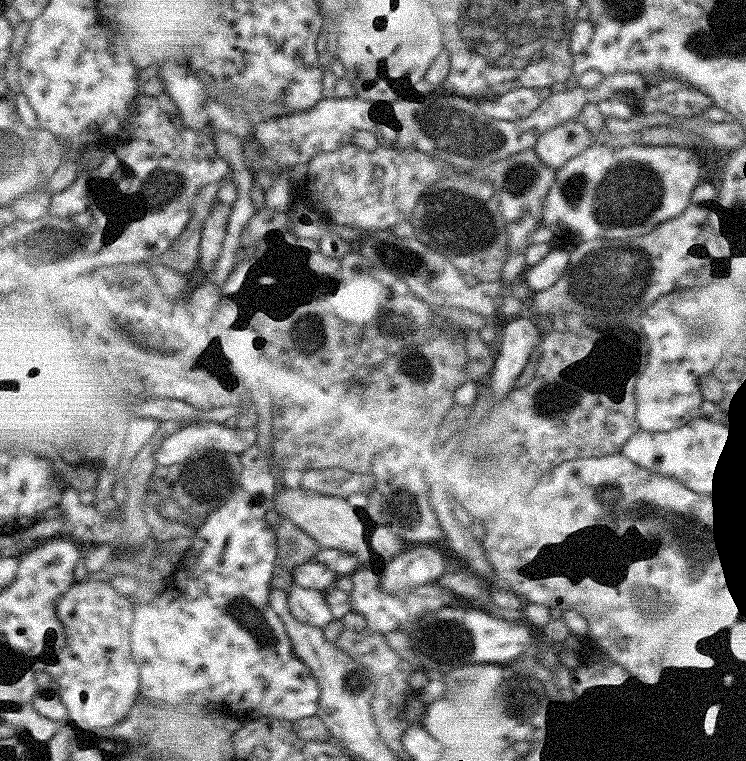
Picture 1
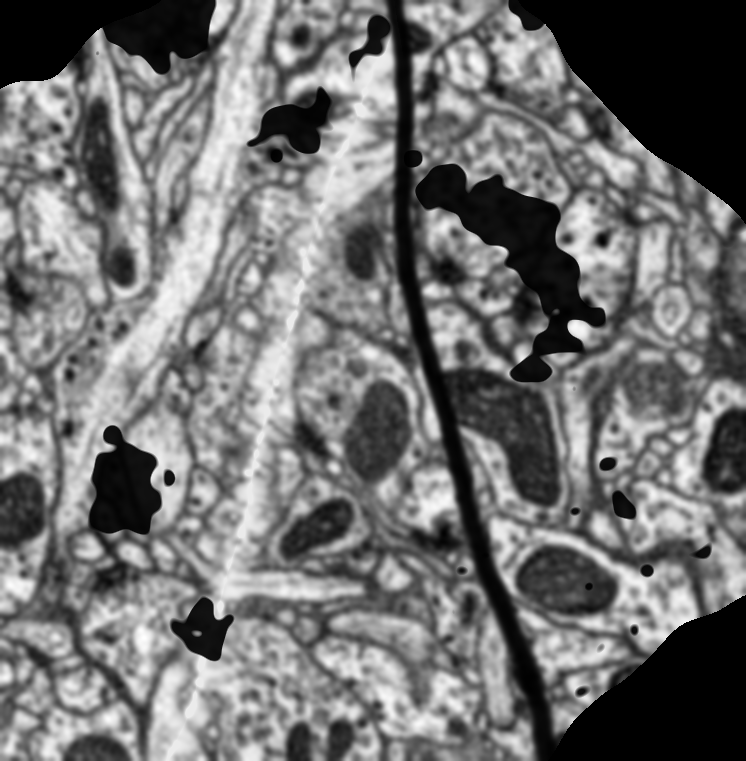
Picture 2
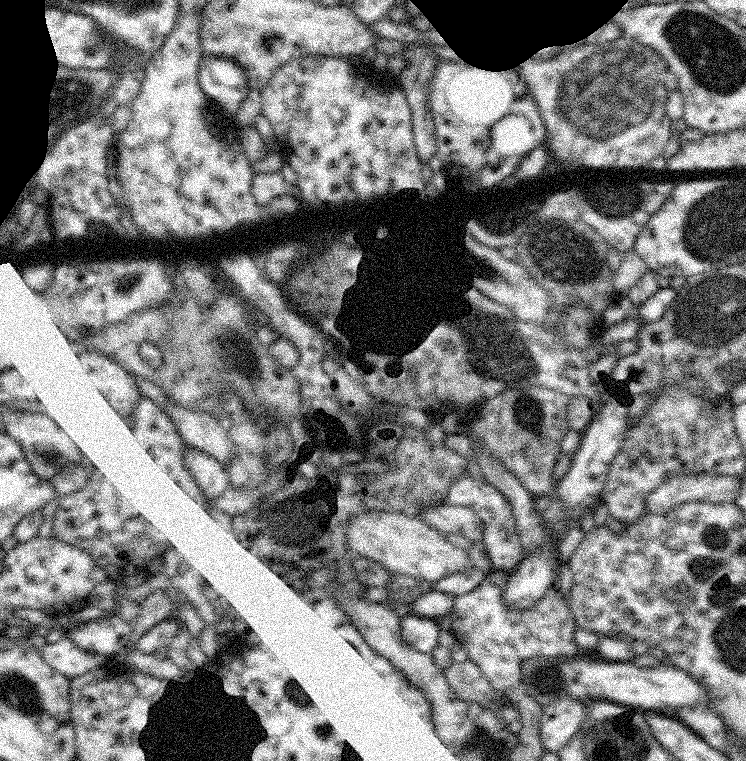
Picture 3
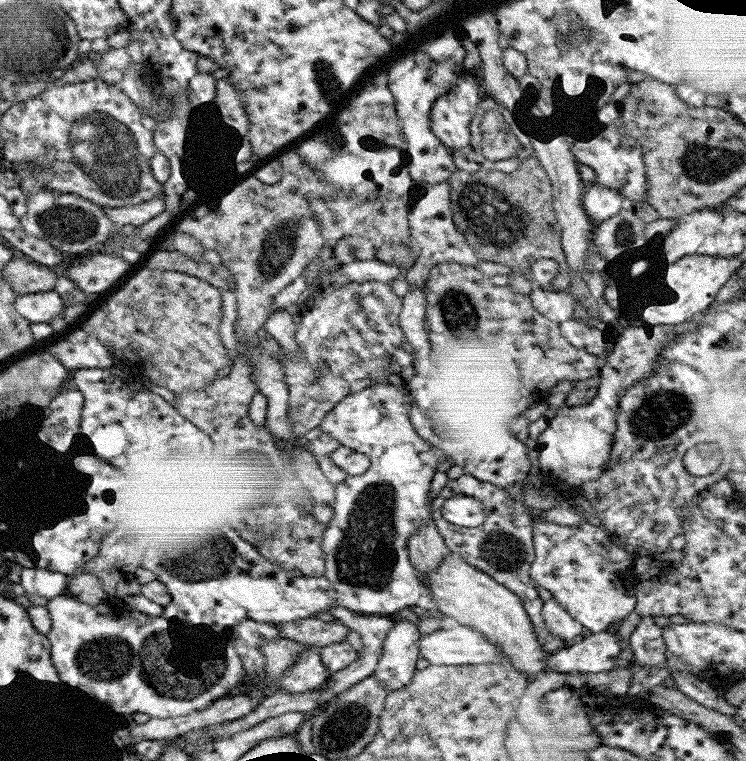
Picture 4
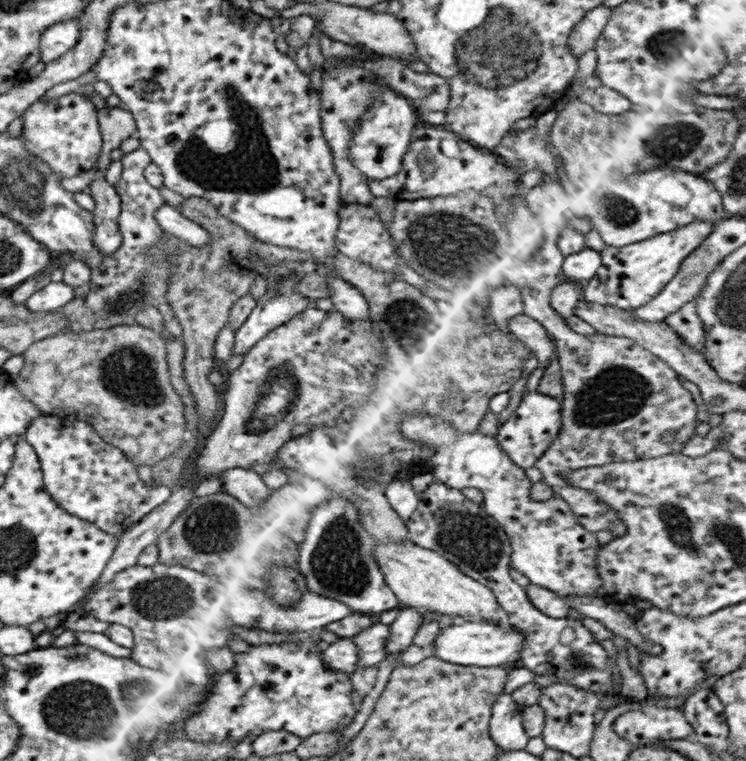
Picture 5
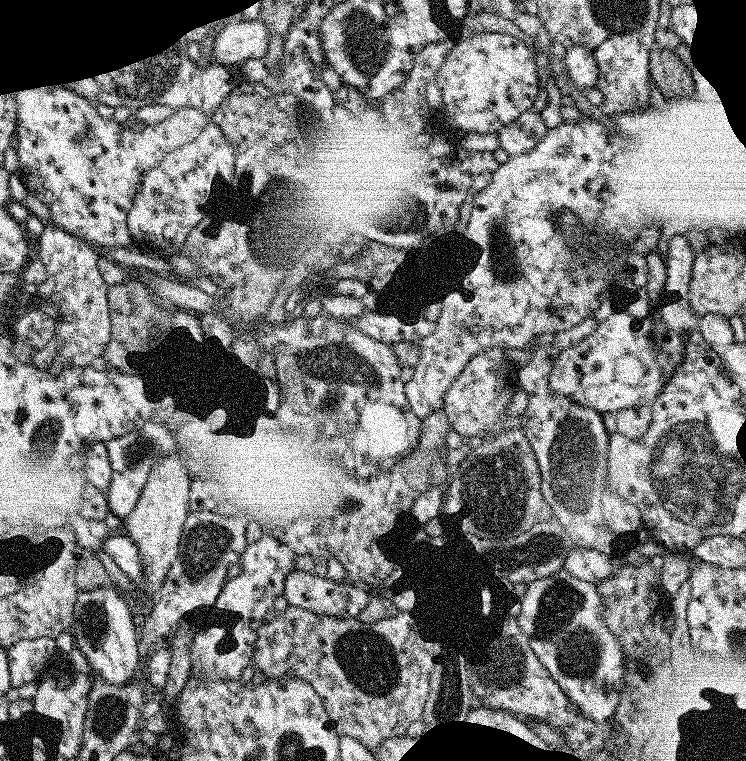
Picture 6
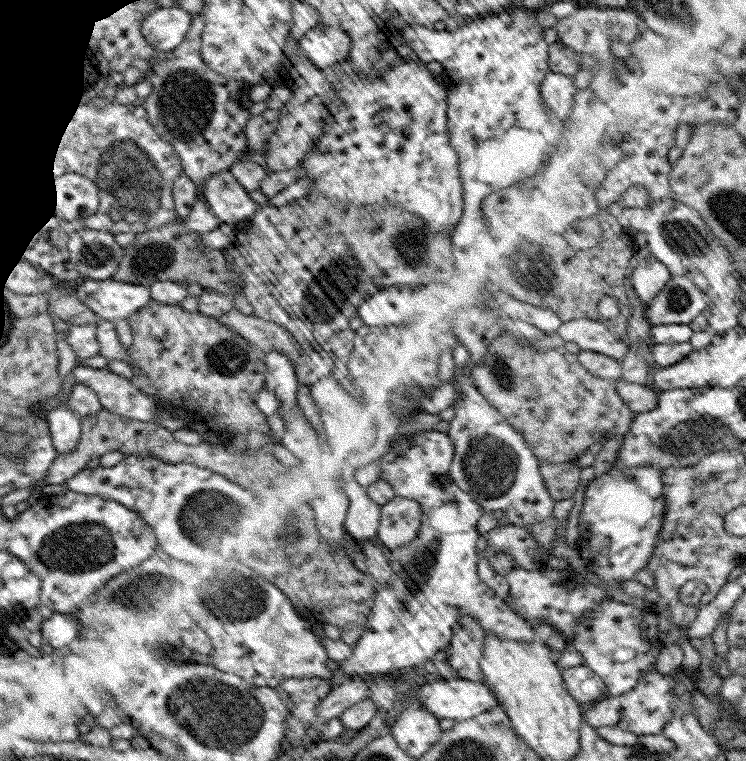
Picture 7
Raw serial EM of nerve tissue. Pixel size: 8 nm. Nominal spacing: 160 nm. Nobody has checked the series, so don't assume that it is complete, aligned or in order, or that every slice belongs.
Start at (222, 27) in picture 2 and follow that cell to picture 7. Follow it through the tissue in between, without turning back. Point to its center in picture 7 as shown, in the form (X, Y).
(64, 427)

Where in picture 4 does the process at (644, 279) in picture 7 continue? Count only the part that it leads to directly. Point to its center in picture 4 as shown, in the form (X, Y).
(601, 202)

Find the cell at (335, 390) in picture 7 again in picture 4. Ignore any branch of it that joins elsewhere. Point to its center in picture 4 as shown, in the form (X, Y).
(280, 325)

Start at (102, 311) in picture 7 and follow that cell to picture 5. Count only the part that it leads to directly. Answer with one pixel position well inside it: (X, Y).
(56, 296)

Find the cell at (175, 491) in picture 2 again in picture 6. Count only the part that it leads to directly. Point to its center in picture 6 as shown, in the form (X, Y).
(154, 525)

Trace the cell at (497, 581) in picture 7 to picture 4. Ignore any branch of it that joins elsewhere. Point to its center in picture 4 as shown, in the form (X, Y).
(504, 548)

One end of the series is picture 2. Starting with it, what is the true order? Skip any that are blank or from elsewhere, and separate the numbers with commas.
2, 3, 1, 6, 5, 4, 7

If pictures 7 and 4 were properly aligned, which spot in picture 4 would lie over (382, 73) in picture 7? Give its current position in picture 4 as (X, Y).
(349, 34)

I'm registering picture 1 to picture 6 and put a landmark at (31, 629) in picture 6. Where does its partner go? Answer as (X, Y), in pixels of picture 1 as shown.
(419, 705)

